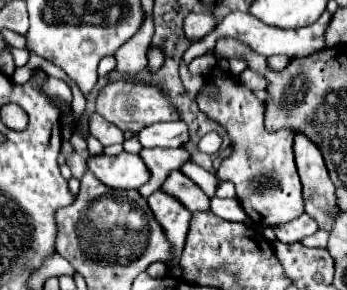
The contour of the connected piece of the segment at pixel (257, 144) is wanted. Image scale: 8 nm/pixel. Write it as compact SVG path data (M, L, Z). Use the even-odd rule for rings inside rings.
M213 69L205 77L207 83L219 85L219 97L197 97L199 109L219 123L231 141L231 155L221 161L217 169L219 179L229 179L235 185L237 199L249 219L253 223L261 223L265 227L277 227L287 223L303 213L303 197L301 197L301 181L293 161L293 137L291 129L281 129L269 133L263 127L263 101L259 101L245 85L239 85L227 73Z

